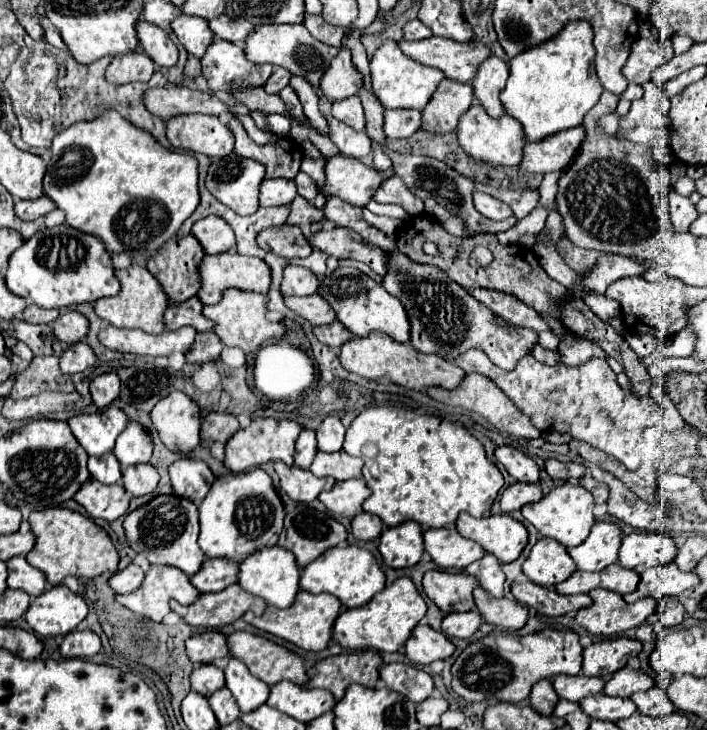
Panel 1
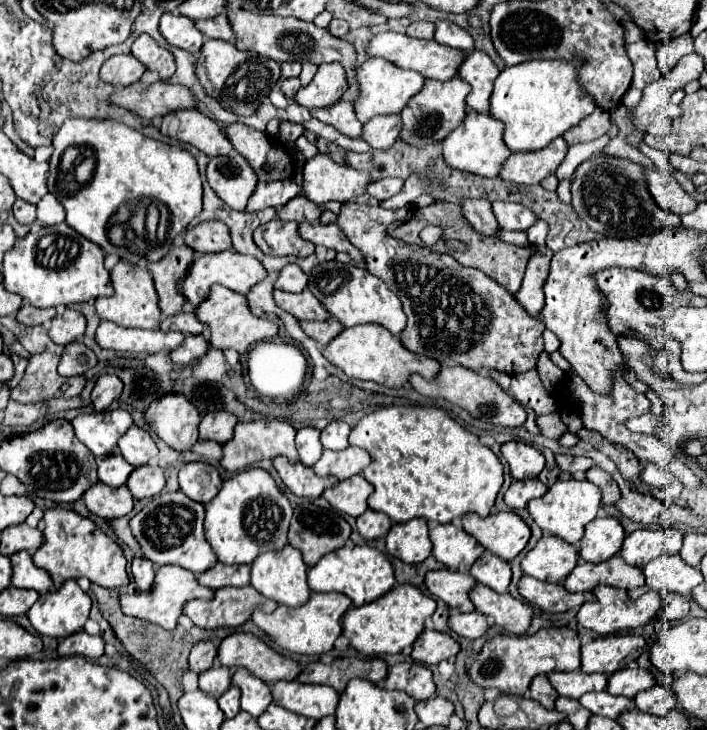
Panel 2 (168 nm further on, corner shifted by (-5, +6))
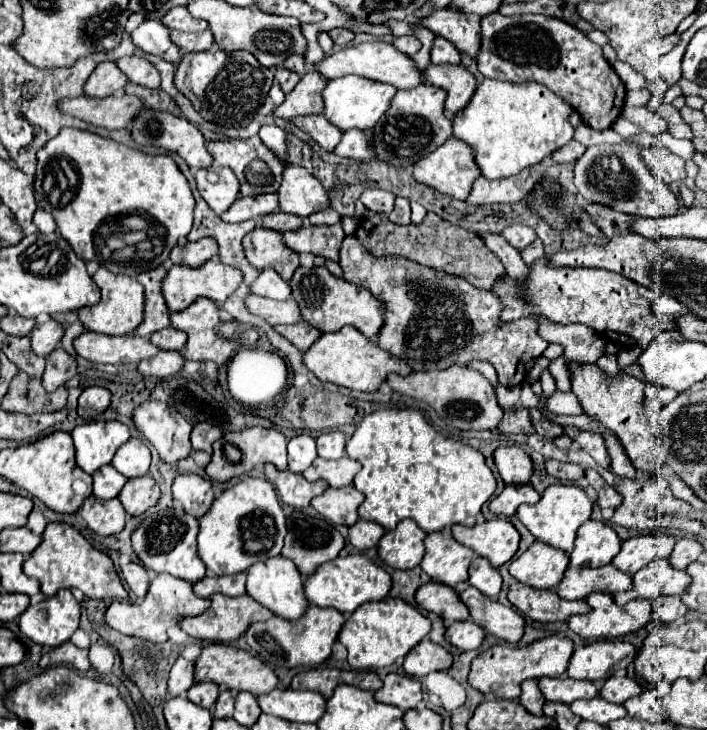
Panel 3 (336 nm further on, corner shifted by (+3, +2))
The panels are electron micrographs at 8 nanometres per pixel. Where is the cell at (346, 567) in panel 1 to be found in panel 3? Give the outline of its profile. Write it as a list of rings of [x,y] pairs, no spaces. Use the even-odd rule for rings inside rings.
[[[348,555],[348,557],[336,557],[320,565],[320,569],[312,573],[312,577],[306,577],[304,589],[306,589],[306,599],[312,605],[334,607],[340,613],[352,613],[362,603],[382,601],[384,597],[388,597],[392,589],[392,579],[382,567],[374,565],[366,555]]]

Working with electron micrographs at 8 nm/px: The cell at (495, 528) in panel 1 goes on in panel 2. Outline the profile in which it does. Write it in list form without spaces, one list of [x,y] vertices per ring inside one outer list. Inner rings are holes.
[[[502,511],[488,517],[480,517],[476,513],[466,513],[462,517],[464,531],[488,551],[498,553],[498,557],[510,561],[514,559],[530,539],[530,527],[524,523],[520,515],[514,511]]]

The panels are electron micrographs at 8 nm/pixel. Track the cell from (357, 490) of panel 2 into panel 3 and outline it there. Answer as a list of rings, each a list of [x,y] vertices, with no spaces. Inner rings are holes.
[[[354,485],[340,489],[328,487],[322,495],[312,499],[312,507],[332,523],[352,527],[358,521],[358,507],[362,501],[364,495],[360,495]]]

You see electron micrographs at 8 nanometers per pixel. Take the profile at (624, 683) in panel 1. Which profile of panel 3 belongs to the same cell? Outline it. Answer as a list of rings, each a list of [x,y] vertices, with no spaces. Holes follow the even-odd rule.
[[[610,677],[610,679],[606,679],[604,687],[600,689],[602,699],[606,699],[610,703],[620,703],[620,705],[640,693],[642,693],[640,683],[630,677]]]

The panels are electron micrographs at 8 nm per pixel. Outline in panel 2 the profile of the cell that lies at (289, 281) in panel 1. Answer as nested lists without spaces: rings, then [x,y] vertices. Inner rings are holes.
[[[288,263],[282,271],[280,277],[276,279],[276,289],[290,291],[290,293],[300,293],[302,289],[308,289],[308,275],[294,263]]]

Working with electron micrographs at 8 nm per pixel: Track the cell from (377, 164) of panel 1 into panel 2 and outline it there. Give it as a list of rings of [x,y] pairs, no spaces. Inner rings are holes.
[[[370,57],[358,67],[358,83],[360,83],[360,95],[354,99],[356,115],[360,117],[362,124],[376,115],[388,115],[388,113],[400,113],[406,103],[422,91],[426,77],[412,69],[402,69],[398,65],[392,65],[384,57]]]

